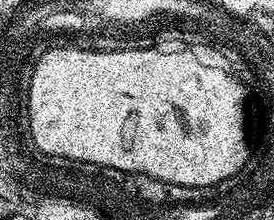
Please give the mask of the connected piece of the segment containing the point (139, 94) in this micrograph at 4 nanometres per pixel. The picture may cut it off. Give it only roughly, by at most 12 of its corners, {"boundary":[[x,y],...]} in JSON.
{"boundary":[[57,48],[33,142],[202,186],[245,95],[161,49]]}

